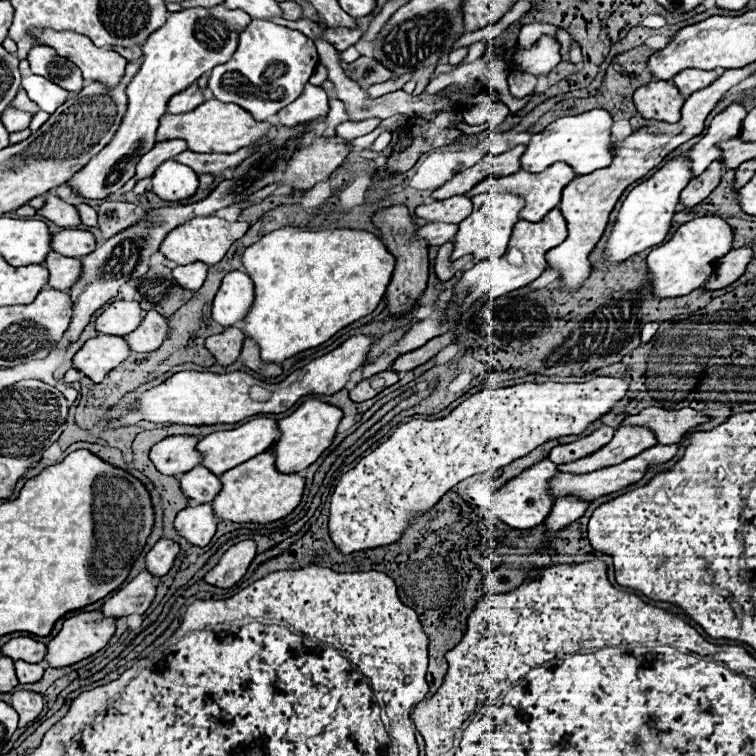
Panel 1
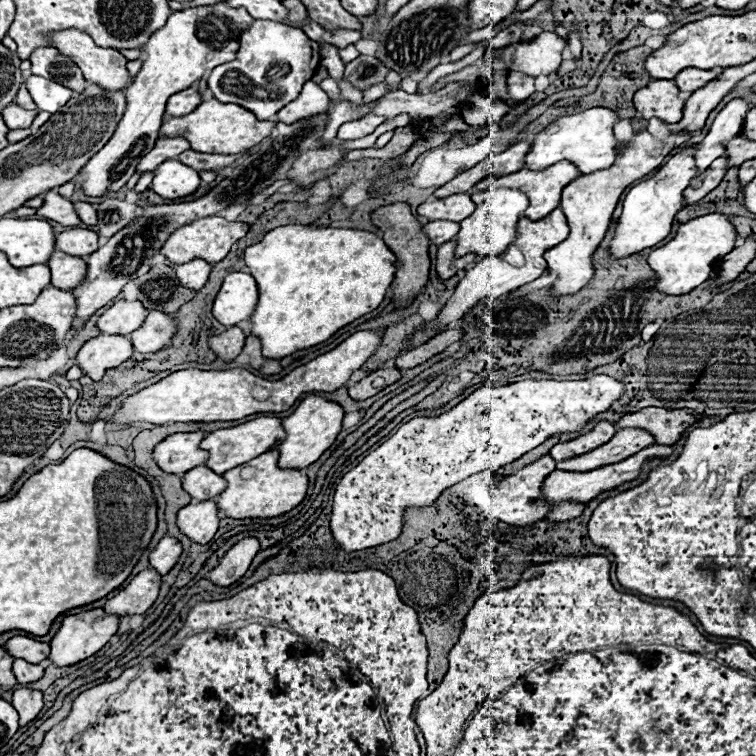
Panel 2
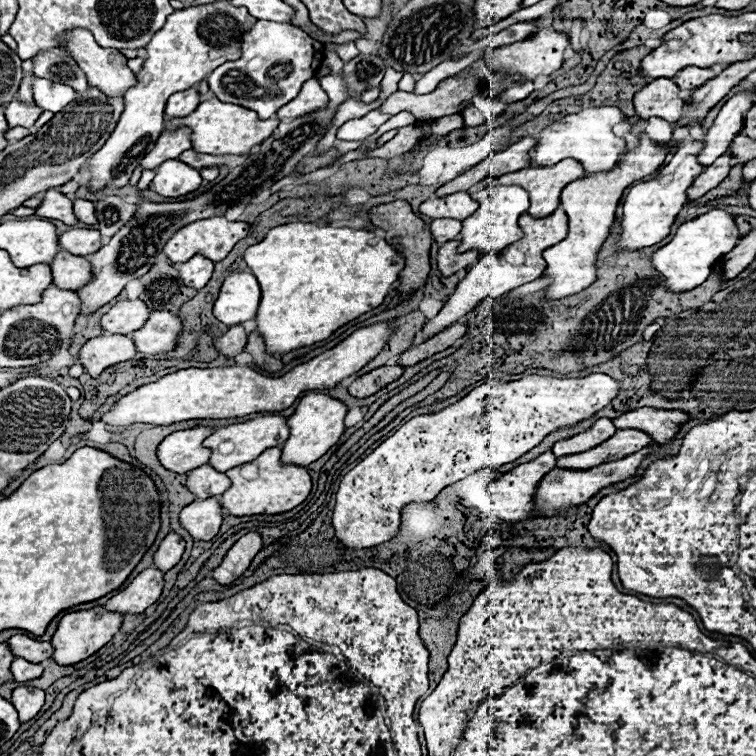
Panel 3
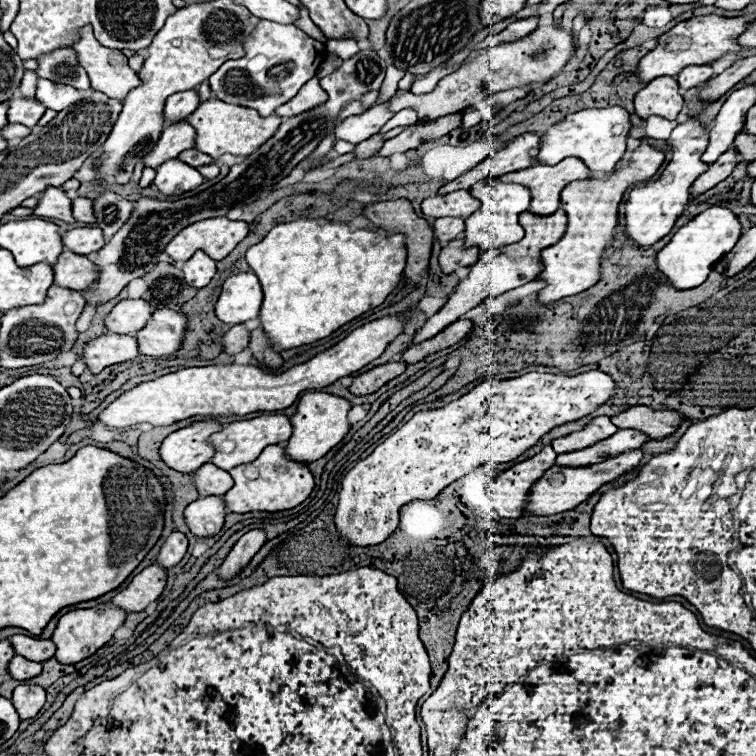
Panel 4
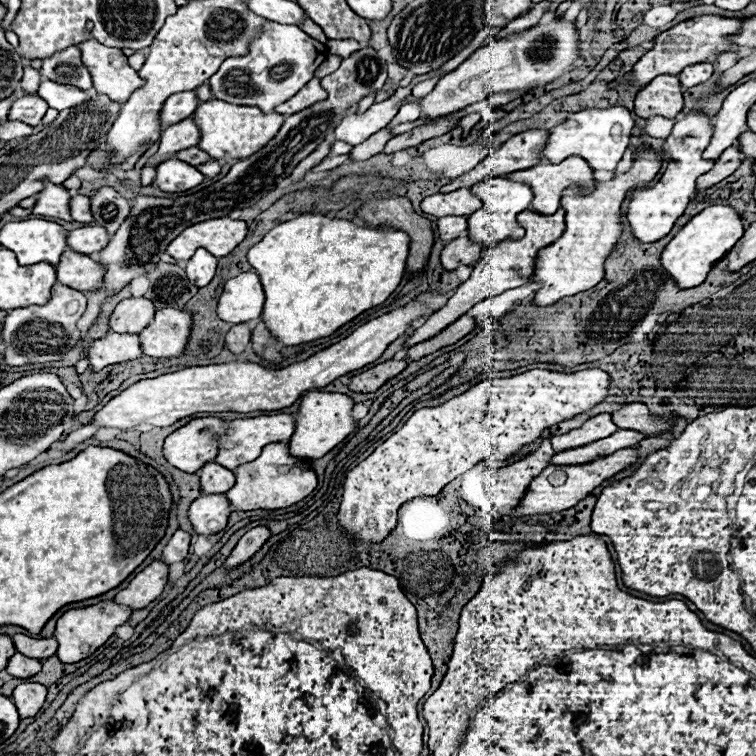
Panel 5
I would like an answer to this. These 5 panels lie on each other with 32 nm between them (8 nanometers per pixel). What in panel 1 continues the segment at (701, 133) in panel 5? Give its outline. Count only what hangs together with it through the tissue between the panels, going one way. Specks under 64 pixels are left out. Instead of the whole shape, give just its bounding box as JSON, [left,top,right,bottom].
[604,154,694,262]

